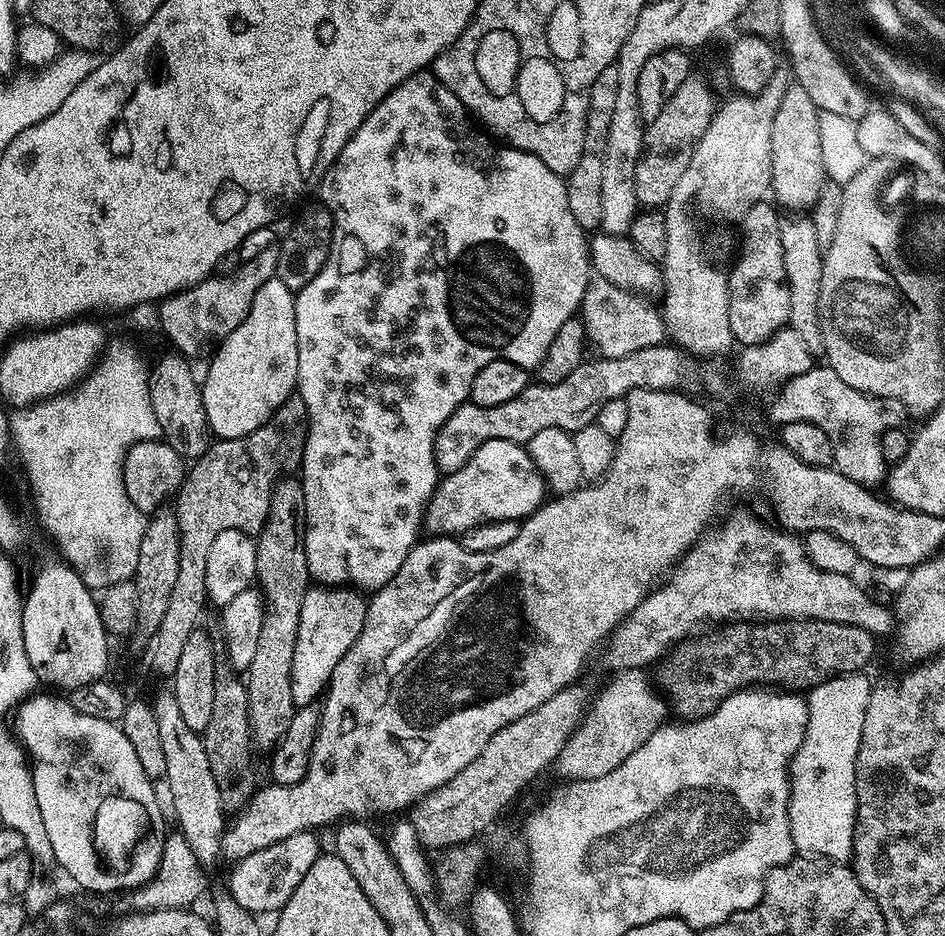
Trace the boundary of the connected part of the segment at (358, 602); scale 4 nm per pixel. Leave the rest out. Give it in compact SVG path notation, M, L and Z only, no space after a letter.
M312 586L306 598L302 598L298 642L294 642L294 666L290 666L290 694L297 705L308 706L323 697L334 666L342 662L346 650L350 650L358 634L362 634L368 600L360 596L363 595L352 586Z

